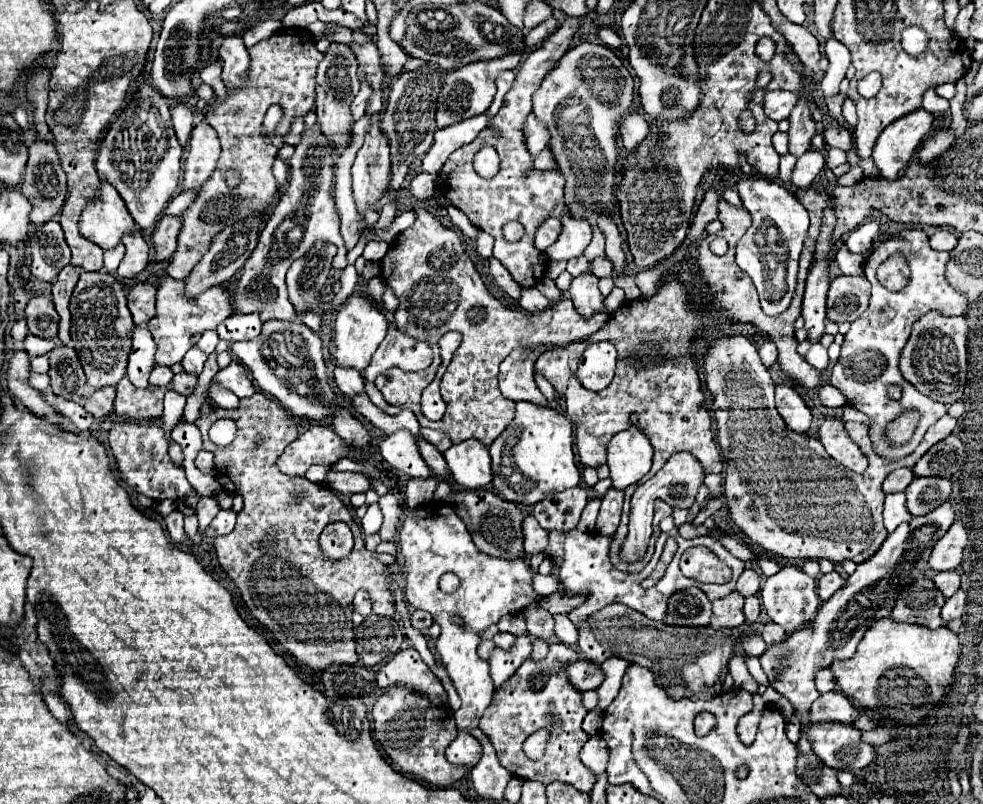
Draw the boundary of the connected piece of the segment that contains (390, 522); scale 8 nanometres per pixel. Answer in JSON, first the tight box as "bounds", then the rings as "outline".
{"bounds":[378,494,400,542],"outline":[[[386,494],[386,496],[380,498],[378,504],[380,504],[380,510],[384,514],[380,536],[382,536],[382,540],[394,542],[396,540],[396,528],[398,528],[398,522],[400,522],[400,506],[398,506],[398,500],[392,494]]]}

